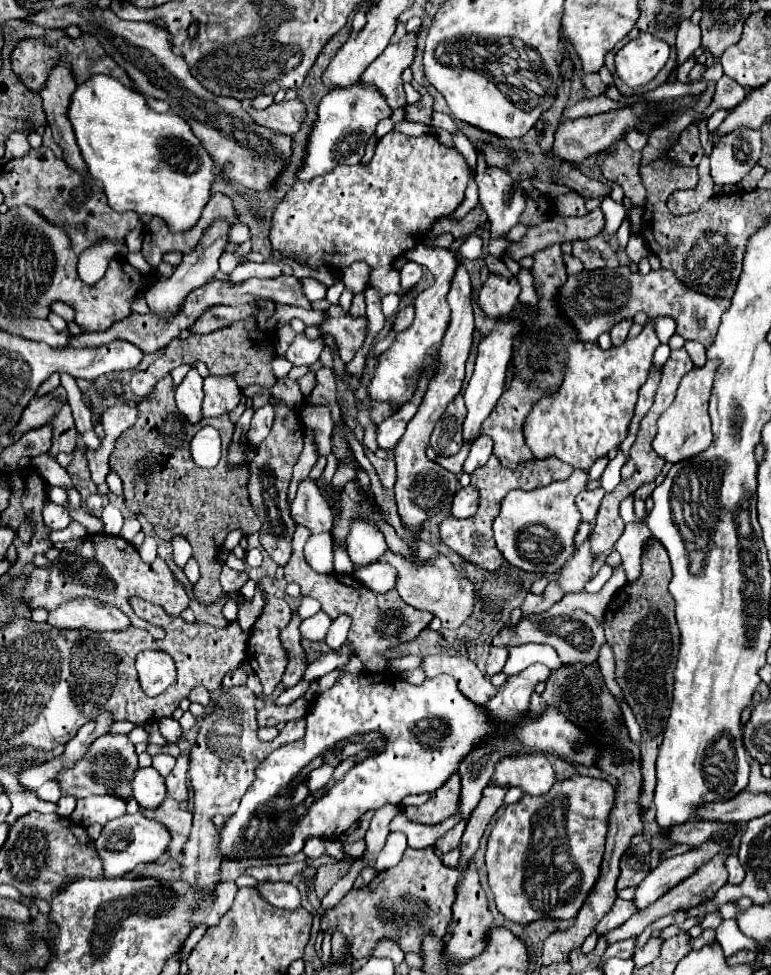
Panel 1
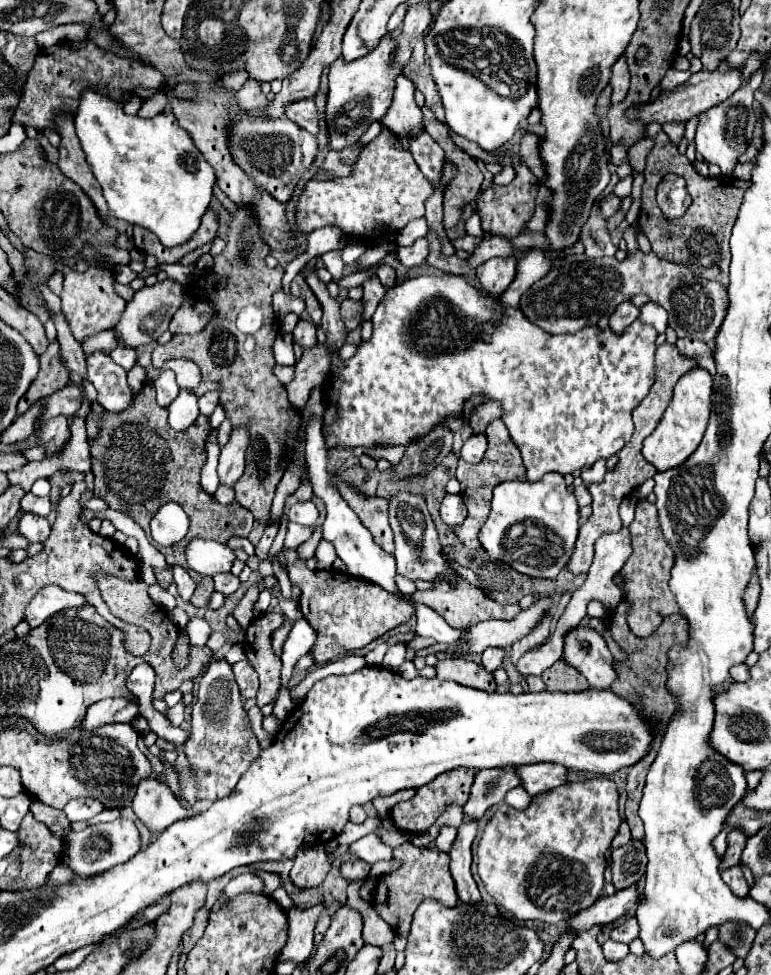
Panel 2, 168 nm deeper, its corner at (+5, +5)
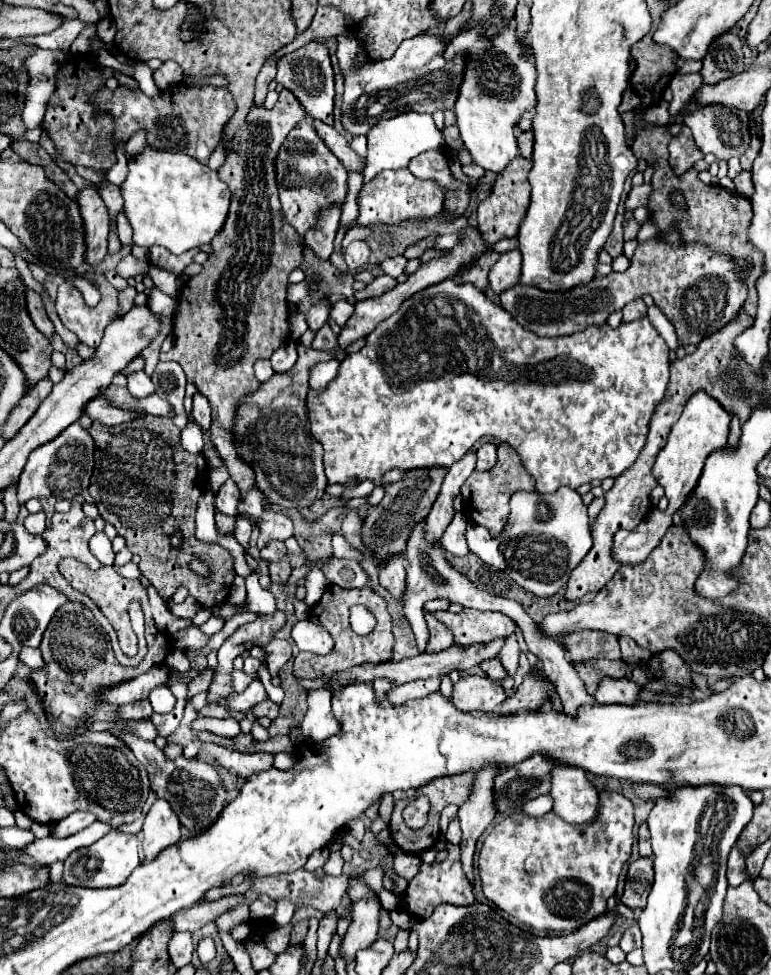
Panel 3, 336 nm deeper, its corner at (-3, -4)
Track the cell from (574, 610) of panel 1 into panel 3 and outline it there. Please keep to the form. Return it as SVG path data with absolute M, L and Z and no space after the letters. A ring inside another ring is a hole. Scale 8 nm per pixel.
M604 677L594 693L596 703L600 705L638 705L640 701L640 685L630 679L612 679Z

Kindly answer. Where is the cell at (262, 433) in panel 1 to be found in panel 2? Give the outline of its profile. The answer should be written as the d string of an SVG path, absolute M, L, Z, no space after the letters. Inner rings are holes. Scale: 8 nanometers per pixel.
M234 428L228 444L220 452L218 474L220 484L232 486L244 472L246 466L246 448L248 448L248 428Z

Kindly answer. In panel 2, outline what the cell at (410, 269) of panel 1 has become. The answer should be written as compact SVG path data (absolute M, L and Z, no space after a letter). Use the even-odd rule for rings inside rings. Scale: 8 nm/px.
M388 264L378 270L378 278L380 278L382 286L386 286L388 290L396 286L396 270L392 266L388 266Z

